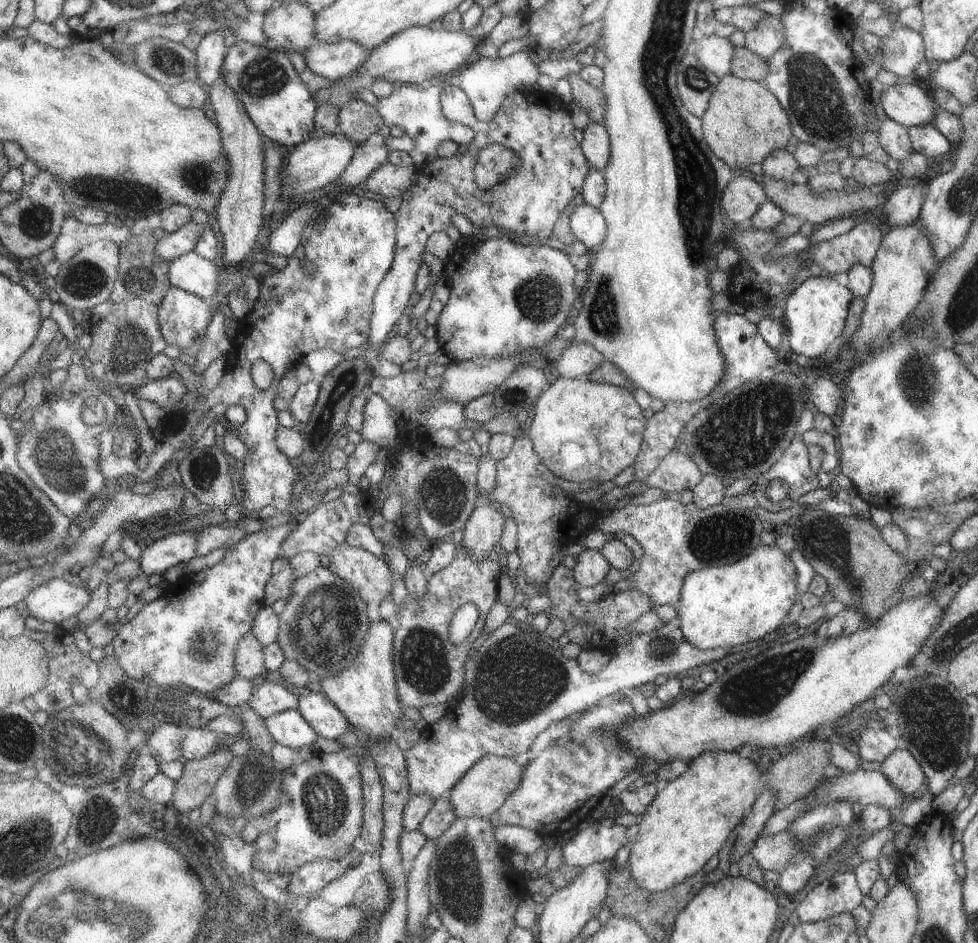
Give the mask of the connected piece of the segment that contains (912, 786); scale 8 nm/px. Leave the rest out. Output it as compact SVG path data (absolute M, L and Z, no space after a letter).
M896 749L881 763L881 773L902 795L910 796L918 792L924 784L925 774L922 767L909 750Z

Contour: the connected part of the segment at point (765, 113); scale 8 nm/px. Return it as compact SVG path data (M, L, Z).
M732 73L720 78L718 84L713 88L706 112L702 114L701 128L704 141L710 146L710 151L733 171L739 170L742 173L747 173L752 165L761 163L765 176L791 181L793 174L801 169L800 164L796 162L795 154L790 154L785 149L793 136L790 118L773 93L769 92L764 81L741 79Z

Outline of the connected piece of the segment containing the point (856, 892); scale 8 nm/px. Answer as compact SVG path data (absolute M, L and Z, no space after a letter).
M855 871L834 872L830 878L814 886L806 894L806 898L799 900L796 914L798 914L800 923L813 923L840 913L851 913L854 908L861 904L862 900L864 900L864 895L861 893L860 888L858 888Z

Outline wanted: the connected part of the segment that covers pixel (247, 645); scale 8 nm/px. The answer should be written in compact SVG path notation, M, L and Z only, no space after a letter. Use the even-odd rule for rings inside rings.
M253 633L244 636L236 648L236 672L239 678L247 680L264 678L269 672L264 644Z

